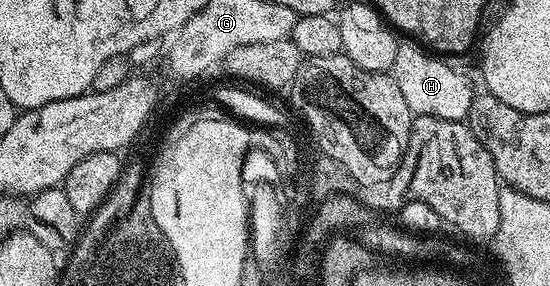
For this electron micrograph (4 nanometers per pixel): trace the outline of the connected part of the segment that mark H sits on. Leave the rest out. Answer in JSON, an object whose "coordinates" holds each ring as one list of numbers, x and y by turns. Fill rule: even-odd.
{"coordinates":[[399,42,392,74,396,85,400,85,400,94,404,96,404,101,408,101,408,109,414,115,431,115,459,121,469,116,476,88,450,63,453,62,431,53,417,42]]}

